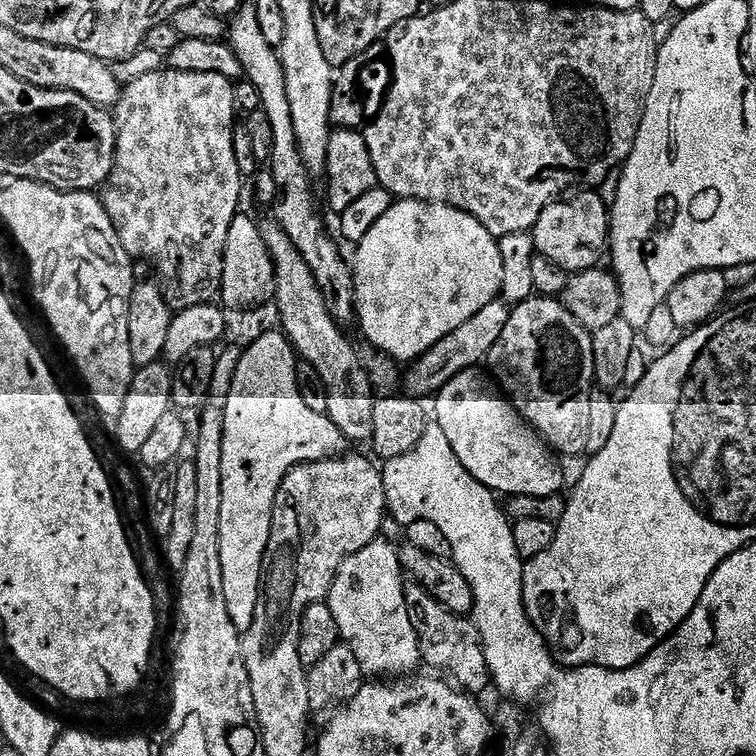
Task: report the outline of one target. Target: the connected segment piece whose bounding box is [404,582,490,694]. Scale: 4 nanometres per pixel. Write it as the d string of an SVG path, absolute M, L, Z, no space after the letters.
M405 583L404 597L406 611L410 613L410 622L418 634L420 655L425 665L437 668L437 673L447 674L455 687L469 693L481 694L490 688L490 677L486 664L486 654L480 644L480 635L471 619L456 616L446 606L442 606L422 586Z

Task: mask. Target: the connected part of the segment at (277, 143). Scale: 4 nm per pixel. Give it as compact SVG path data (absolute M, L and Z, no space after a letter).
M252 6L240 8L231 17L226 36L244 67L246 80L256 87L256 92L260 95L259 107L266 118L270 118L270 127L274 129L274 150L270 161L270 170L276 183L274 219L282 226L282 230L286 230L286 238L290 238L290 242L298 248L298 254L306 258L306 266L310 266L310 274L314 274L314 282L318 284L318 290L322 290L322 298L326 298L326 310L330 310L334 322L347 326L356 320L356 285L352 283L352 265L347 259L344 261L339 246L332 241L331 234L320 221L316 196L312 193L314 180L302 162L298 138L294 134L294 118L290 116L290 98L286 98L286 74L280 61L280 53L270 46L270 42L266 42L258 27L258 14Z

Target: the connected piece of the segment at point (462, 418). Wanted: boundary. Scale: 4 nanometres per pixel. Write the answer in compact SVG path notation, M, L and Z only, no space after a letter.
M469 370L458 374L434 397L435 423L442 426L454 454L458 454L458 462L475 480L497 494L505 492L505 497L557 495L564 484L561 461L545 444L544 437L516 411L512 401L500 394L495 396L478 373Z

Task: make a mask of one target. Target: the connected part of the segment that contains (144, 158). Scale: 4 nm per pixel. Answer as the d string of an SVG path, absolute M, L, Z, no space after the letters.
M161 70L146 74L143 78L134 78L134 82L123 85L120 99L114 105L116 122L116 161L108 181L102 186L102 199L106 214L110 214L110 222L114 222L114 230L122 242L122 246L133 258L141 256L156 267L155 275L162 281L166 289L166 299L173 309L181 310L199 304L206 304L217 299L220 283L224 277L224 251L226 236L230 234L230 222L241 211L240 183L242 177L238 170L238 158L234 158L234 129L236 121L236 92L233 81L214 73L184 73Z

